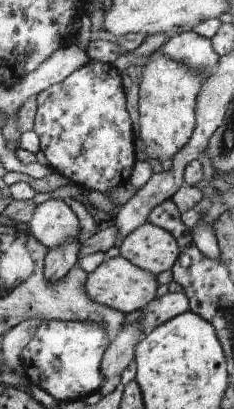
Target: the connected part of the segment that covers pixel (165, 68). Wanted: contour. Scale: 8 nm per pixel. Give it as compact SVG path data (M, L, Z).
M160 46L155 55L145 64L139 85L140 136L148 146L149 158L163 162L174 158L195 133L197 127L196 107L199 94L207 80L218 70L212 68L212 74L198 69L197 72L186 63L165 55Z

